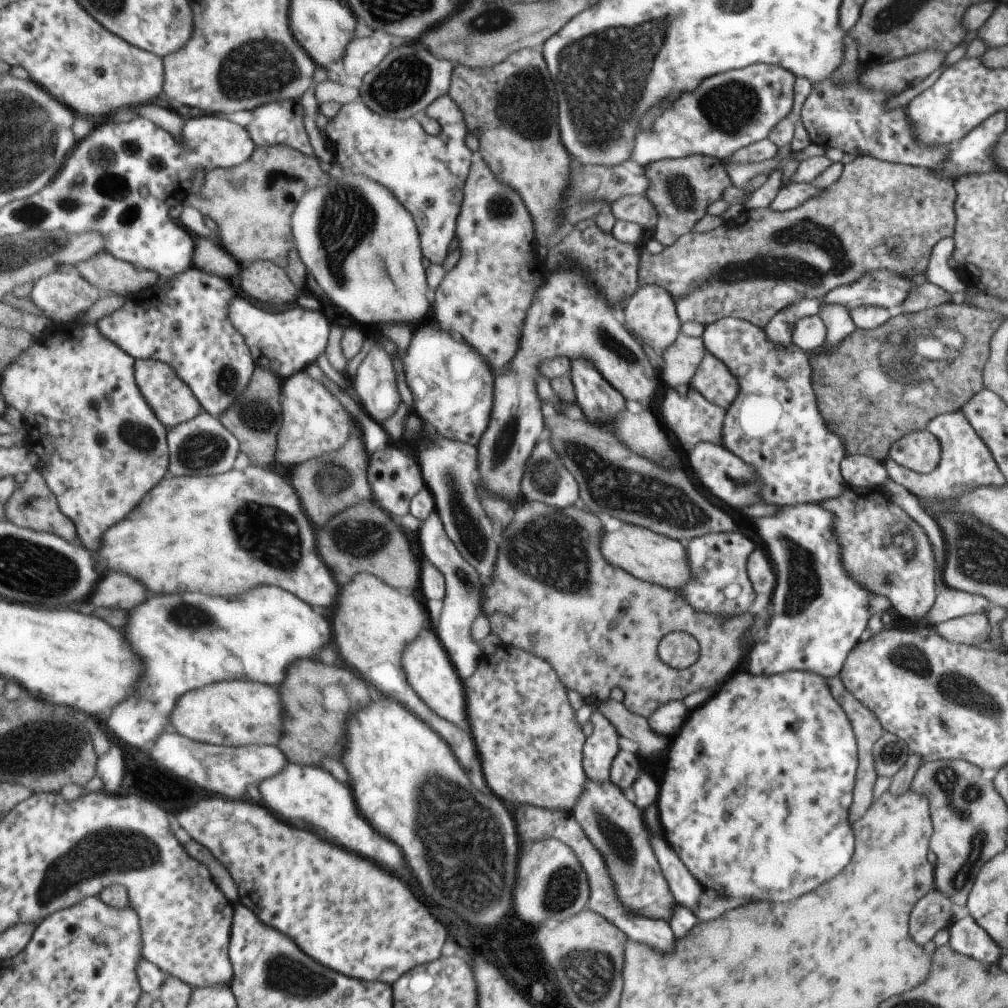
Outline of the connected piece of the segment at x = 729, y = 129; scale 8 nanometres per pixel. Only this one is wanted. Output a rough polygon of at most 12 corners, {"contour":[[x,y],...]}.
{"contour":[[795,75],[704,78],[639,130],[627,166],[722,161],[769,136]]}

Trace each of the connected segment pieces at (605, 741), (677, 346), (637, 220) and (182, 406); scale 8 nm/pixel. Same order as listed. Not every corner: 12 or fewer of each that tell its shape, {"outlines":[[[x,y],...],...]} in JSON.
{"outlines":[[[595,705],[591,734],[583,746],[585,767],[608,780],[621,751],[614,724]],[[680,333],[662,352],[663,387],[691,385],[703,338]],[[625,195],[609,207],[616,220],[655,228],[658,214],[645,195]],[[136,361],[136,381],[169,430],[204,406],[170,364]]]}

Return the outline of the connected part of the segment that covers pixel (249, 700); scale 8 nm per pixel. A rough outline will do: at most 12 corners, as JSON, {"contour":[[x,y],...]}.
{"contour":[[226,680],[181,695],[170,726],[216,745],[277,745],[277,687]]}

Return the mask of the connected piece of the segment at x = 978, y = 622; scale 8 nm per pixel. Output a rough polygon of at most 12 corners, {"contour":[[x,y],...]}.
{"contour":[[985,613],[940,622],[937,634],[950,643],[988,642]]}

